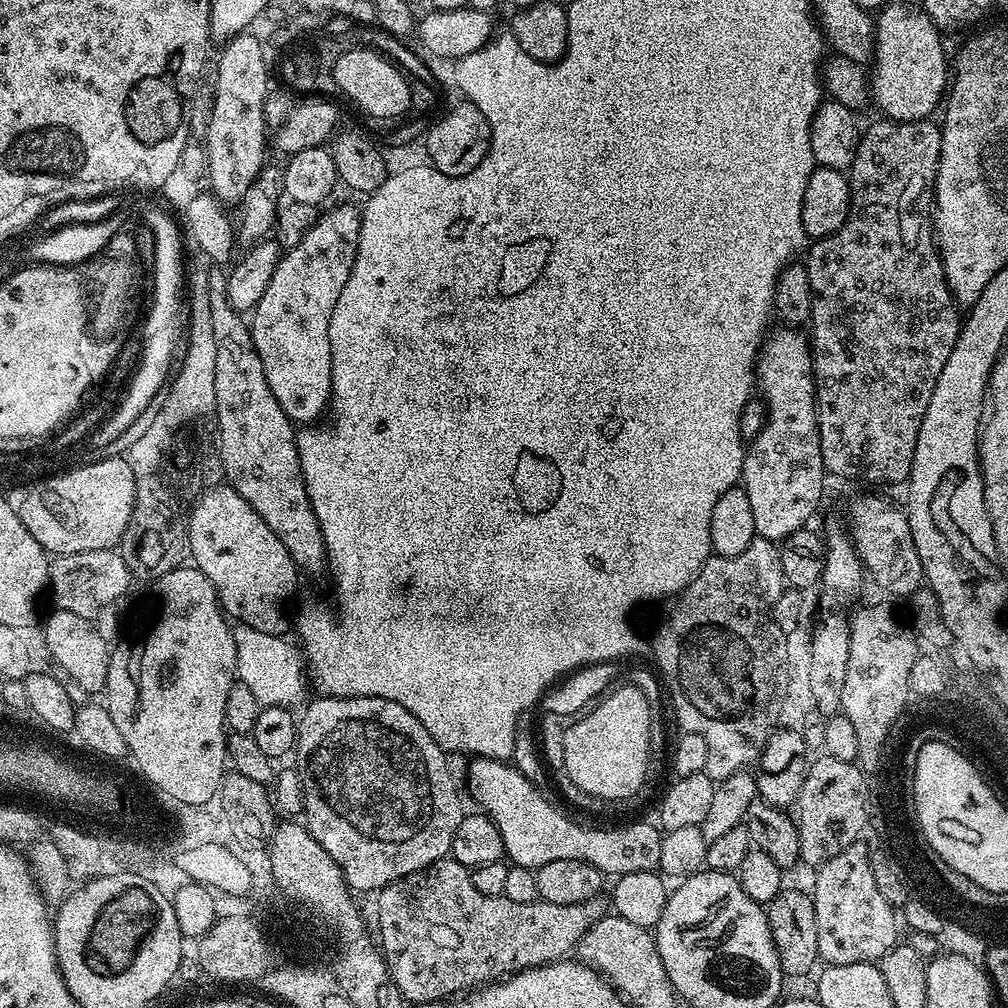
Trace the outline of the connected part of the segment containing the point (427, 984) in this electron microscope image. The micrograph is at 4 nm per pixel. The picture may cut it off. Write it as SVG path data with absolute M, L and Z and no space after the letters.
M435 860L428 868L403 876L379 889L380 905L376 908L376 924L380 927L378 944L392 974L392 981L404 996L420 1006L435 1000L455 998L485 984L499 982L528 968L537 968L563 960L579 945L581 938L606 915L603 899L581 904L558 906L558 902L539 899L534 902L510 902L505 896L487 896L474 886L471 871L457 860Z

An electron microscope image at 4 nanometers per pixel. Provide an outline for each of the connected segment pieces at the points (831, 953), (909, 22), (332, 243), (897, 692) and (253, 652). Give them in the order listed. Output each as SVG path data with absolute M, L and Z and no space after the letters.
M864 842L851 844L846 850L834 854L834 858L830 858L826 863L819 865L815 872L816 885L810 888L810 895L814 902L814 919L818 921L818 954L820 955L820 960L825 965L833 964L834 966L854 966L855 964L876 964L879 962L898 943L898 936L896 936L898 912L893 904L886 902L886 898L882 898L882 893L878 891L878 885L874 882L874 870L872 869L872 862L868 852L868 844Z
M885 3L879 9L874 20L874 59L870 64L870 96L881 108L887 119L897 122L902 120L926 120L932 111L941 107L950 84L950 64L944 61L944 44L940 41L941 29L919 7L911 8L908 4Z
M352 204L332 208L329 212L321 211L310 230L306 230L302 242L298 242L281 255L274 270L274 278L270 278L270 286L266 286L266 294L262 294L250 316L254 346L258 350L258 358L262 358L266 382L270 382L270 390L274 398L278 398L282 410L300 426L308 426L319 421L316 419L324 411L327 413L330 408L330 314L334 314L334 306L338 306L338 294L342 294L342 286L346 286L350 270L354 266L360 233L360 213L361 209L357 205L355 208Z
M868 604L865 608L857 607L850 623L850 654L846 662L846 682L842 685L840 712L854 725L858 737L857 760L862 760L866 768L874 768L876 756L879 756L881 740L886 730L897 727L900 715L908 704L910 695L910 670L918 665L918 641L909 625L896 617L896 612L888 604Z
M245 624L232 628L236 647L236 676L245 684L261 706L291 709L304 696L306 684L306 661L295 643L287 644L283 635L262 634Z

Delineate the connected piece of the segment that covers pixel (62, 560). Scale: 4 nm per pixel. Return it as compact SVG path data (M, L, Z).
M82 550L82 554L52 556L48 566L48 588L52 600L61 612L78 614L78 618L95 621L98 610L119 603L133 583L133 576L119 551Z

